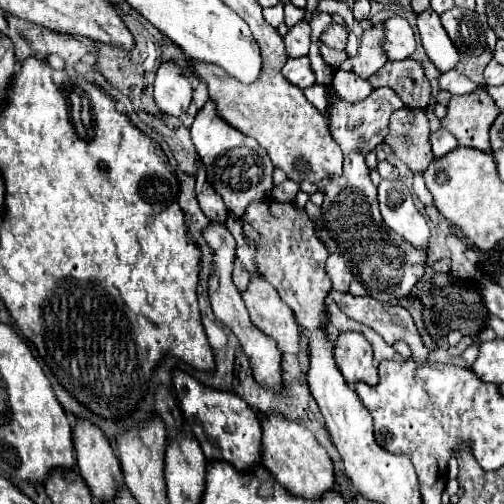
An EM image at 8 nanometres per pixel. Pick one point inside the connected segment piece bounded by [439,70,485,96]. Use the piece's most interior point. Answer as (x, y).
(455, 83)

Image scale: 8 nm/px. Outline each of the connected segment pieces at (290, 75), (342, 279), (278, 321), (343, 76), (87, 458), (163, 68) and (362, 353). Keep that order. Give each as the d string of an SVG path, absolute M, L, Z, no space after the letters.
M303 56L303 58L289 58L287 64L283 66L283 76L299 86L299 88L309 88L315 84L315 72L311 70L311 64L309 64L309 58Z
M331 254L327 258L327 264L325 264L325 270L333 282L333 288L339 290L339 292L347 292L349 288L349 282L351 282L351 274L347 270L347 264L345 260L341 258L341 254Z
M253 278L241 294L249 310L251 322L269 338L277 342L283 354L299 352L299 326L295 314L285 302L281 302L277 290L263 278Z
M335 72L331 86L333 86L333 90L337 90L337 96L349 104L361 102L363 98L367 98L373 92L369 82L363 78L357 78L353 72Z
M75 418L75 424L73 424L73 448L75 448L75 456L77 456L79 474L83 476L83 480L91 488L93 496L99 498L99 500L113 498L117 488L123 486L123 478L121 478L121 468L119 468L115 450L107 442L107 438L99 430L99 426L95 426L91 420Z
M163 62L155 76L155 102L169 116L181 116L191 102L191 82L173 62Z
M343 332L335 344L335 360L349 384L367 382L375 386L379 382L377 366L373 362L373 348L361 332Z

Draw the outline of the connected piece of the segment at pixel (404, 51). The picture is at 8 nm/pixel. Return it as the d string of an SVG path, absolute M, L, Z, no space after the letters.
M389 18L383 22L385 38L381 48L389 60L405 60L415 52L415 36L405 18Z

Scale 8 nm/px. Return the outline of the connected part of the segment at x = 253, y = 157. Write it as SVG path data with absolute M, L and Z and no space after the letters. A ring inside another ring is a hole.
M207 100L207 104L197 112L197 116L191 124L191 138L197 148L197 154L201 156L203 164L207 168L209 182L221 194L227 210L235 218L245 212L249 202L271 196L273 164L271 164L267 152L253 138L241 134L237 128L233 128L225 120L221 120L215 110L213 100Z

